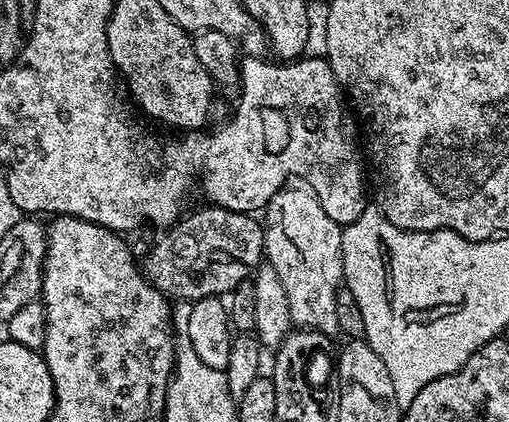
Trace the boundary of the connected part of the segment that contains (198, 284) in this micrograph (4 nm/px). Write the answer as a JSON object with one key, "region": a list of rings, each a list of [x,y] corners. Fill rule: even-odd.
{"region":[[[204,205],[197,215],[187,215],[167,228],[161,234],[164,236],[149,249],[148,256],[142,259],[144,277],[154,285],[154,289],[173,300],[195,301],[212,296],[227,296],[228,292],[233,291],[247,276],[244,274],[247,273],[248,267],[250,271],[261,266],[265,258],[264,228],[261,220],[243,211],[231,211],[215,205]]]}

